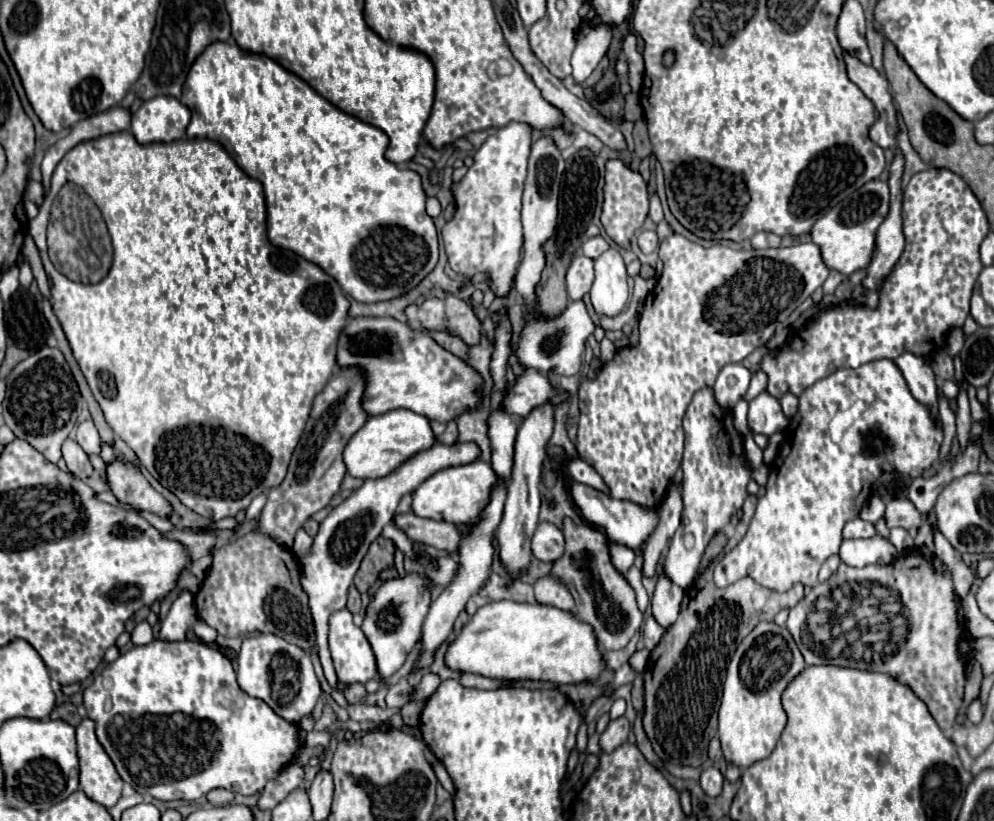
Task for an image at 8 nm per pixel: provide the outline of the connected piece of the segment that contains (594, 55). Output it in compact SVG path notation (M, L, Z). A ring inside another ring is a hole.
M608 25L592 27L584 37L576 43L576 57L574 57L574 79L582 83L598 65L598 61L608 51L612 41L612 29Z

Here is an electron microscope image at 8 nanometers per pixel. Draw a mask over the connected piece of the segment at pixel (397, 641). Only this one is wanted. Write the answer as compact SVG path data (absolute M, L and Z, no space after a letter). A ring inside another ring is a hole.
M406 573L404 577L382 581L378 591L370 599L362 631L376 655L380 677L390 677L392 673L396 673L404 665L414 645L418 643L422 635L422 623L432 603L432 587L434 583L430 577L424 577L420 573Z

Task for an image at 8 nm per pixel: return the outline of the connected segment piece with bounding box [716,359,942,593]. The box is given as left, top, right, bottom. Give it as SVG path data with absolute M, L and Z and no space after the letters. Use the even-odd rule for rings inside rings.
M880 359L858 369L838 369L830 377L816 381L798 399L798 411L784 431L780 457L770 465L766 495L758 499L744 539L716 567L718 587L726 587L742 577L752 577L760 585L780 593L792 589L796 583L814 587L820 565L840 549L844 523L858 517L860 507L872 497L876 479L884 471L920 477L938 459L942 431L934 427L930 411L912 397L894 361Z

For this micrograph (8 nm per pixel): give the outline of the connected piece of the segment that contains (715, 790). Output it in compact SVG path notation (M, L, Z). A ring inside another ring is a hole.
M708 767L708 769L702 771L700 787L704 789L704 793L706 793L708 797L716 797L716 795L720 795L720 791L722 791L722 781L724 781L722 773L720 773L716 767Z

